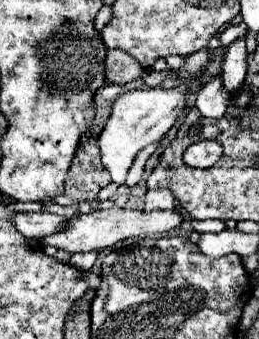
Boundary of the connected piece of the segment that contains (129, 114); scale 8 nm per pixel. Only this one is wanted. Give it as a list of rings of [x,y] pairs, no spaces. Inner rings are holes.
[[[205,49],[191,53],[187,57],[187,63],[179,69],[179,85],[173,89],[131,89],[115,99],[115,103],[111,107],[111,115],[99,135],[101,163],[103,163],[103,169],[111,175],[113,183],[123,185],[137,153],[151,143],[159,143],[165,137],[165,133],[173,127],[173,123],[177,121],[177,117],[181,115],[181,111],[187,105],[185,103],[187,83],[197,73],[201,73],[207,59],[209,59],[209,51],[205,51]]]

